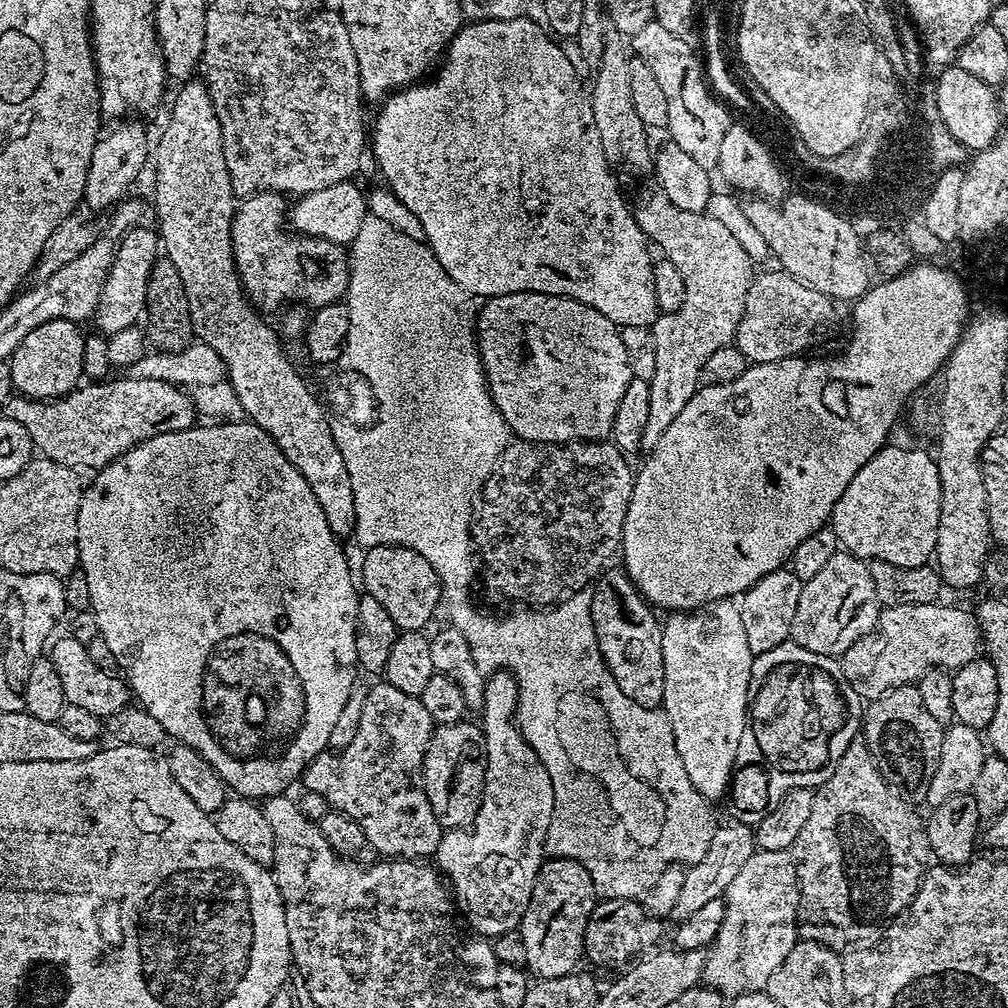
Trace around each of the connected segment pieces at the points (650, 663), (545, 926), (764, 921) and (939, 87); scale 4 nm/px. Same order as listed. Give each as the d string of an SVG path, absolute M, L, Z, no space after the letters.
M623 570L603 573L602 579L596 585L592 594L592 621L594 622L594 634L598 638L598 650L614 678L618 682L618 690L643 708L659 709L664 703L664 691L666 690L666 674L662 666L662 624L654 611L653 605L645 600L644 595L636 588L634 583Z
M548 858L540 865L526 914L518 929L522 942L526 942L527 971L536 980L549 980L577 971L576 963L584 956L586 922L597 903L594 882L581 864Z
M758 850L738 870L722 899L723 922L707 949L703 981L726 998L764 990L771 974L800 938L800 887L795 861L785 852Z
M948 66L941 72L944 73L941 74L940 81L935 81L934 87L938 114L946 130L950 130L950 134L954 134L954 138L958 138L958 142L962 142L969 150L987 148L997 139L1002 127L997 89L959 66Z

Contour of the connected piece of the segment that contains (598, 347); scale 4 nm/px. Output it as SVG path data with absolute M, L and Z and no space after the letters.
M537 292L506 295L502 300L506 304L506 312L510 316L498 317L496 324L481 323L478 328L480 361L484 364L484 377L488 380L488 389L498 411L504 416L508 416L508 420L514 425L516 432L523 432L524 438L532 440L564 440L568 436L578 438L582 434L611 433L616 412L619 410L619 404L622 402L623 395L626 394L628 384L633 380L632 368L628 364L630 348L627 343L624 345L624 340L620 337L623 336L621 329L611 324L604 316L596 315L593 308L585 309L584 315L587 316L549 316L550 304L552 304L551 297L540 295Z

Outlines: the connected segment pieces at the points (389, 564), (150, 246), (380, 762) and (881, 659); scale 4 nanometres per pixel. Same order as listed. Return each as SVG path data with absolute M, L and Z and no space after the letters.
M368 548L365 553L363 591L376 599L390 613L390 618L394 618L397 629L405 632L419 632L427 629L426 626L431 622L436 608L438 612L442 604L440 579L434 566L430 566L430 562L426 558L422 558L422 554L409 548Z
M151 227L132 228L120 237L120 245L114 248L108 276L101 285L101 297L98 298L94 315L95 331L108 338L116 337L120 330L135 325L145 315L148 306L148 279L162 252L159 235Z
M379 682L366 692L362 722L358 722L358 734L350 746L335 754L325 750L315 756L304 769L302 784L316 796L325 800L329 809L349 816L362 828L369 849L381 852L381 857L393 860L419 860L435 857L442 829L434 810L430 810L430 798L424 789L424 759L430 746L434 725L426 706L419 697L402 694L396 686Z
M945 602L902 606L893 604L880 613L880 621L840 660L846 682L860 695L861 701L881 700L895 688L915 685L931 668L955 670L977 659L982 648L982 633L975 615L951 608Z

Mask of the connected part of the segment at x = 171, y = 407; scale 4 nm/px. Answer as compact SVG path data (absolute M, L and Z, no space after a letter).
M109 379L107 382L88 382L58 400L29 400L13 398L6 405L6 416L18 422L30 434L35 451L50 462L58 462L67 468L99 470L113 464L118 457L124 456L132 448L137 448L150 438L162 434L181 432L197 423L198 413L191 395L183 388L153 380Z

